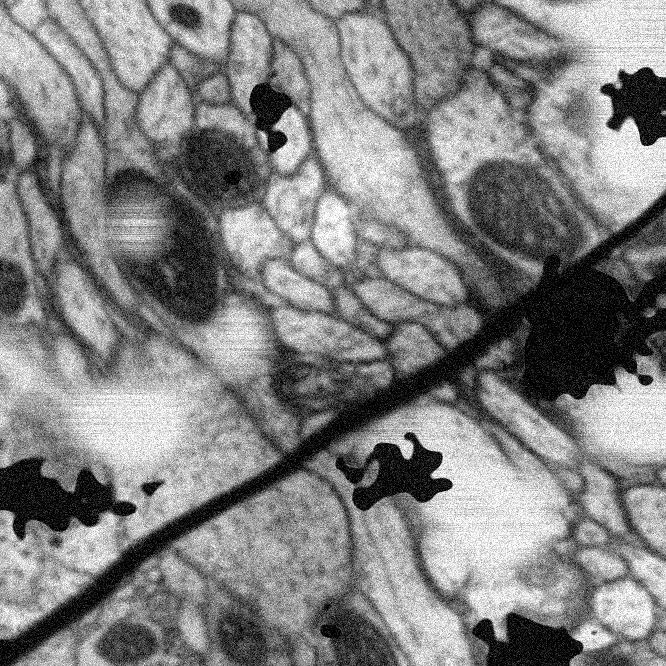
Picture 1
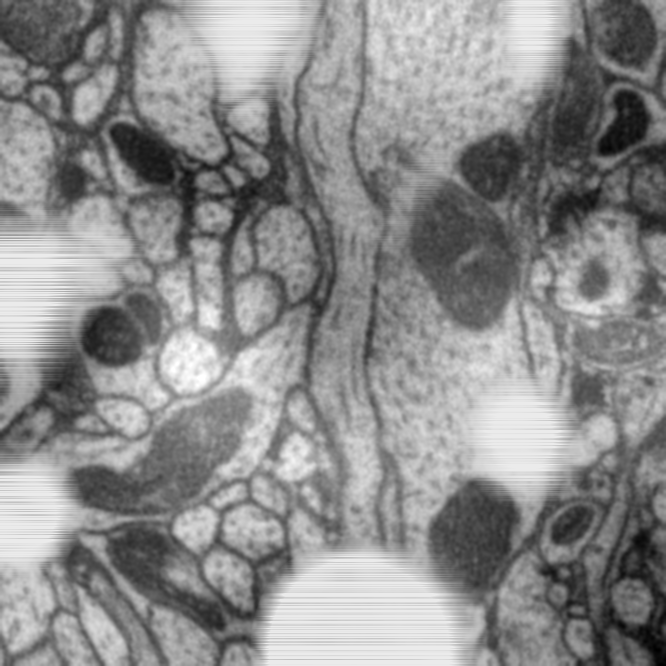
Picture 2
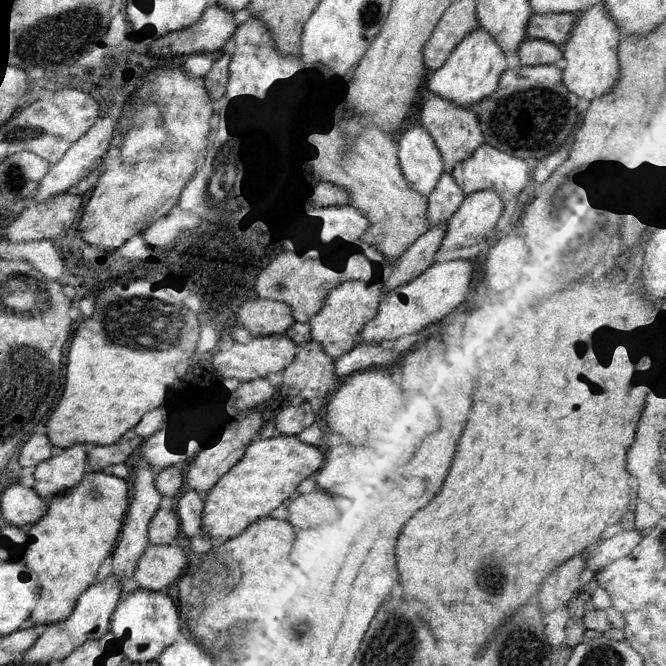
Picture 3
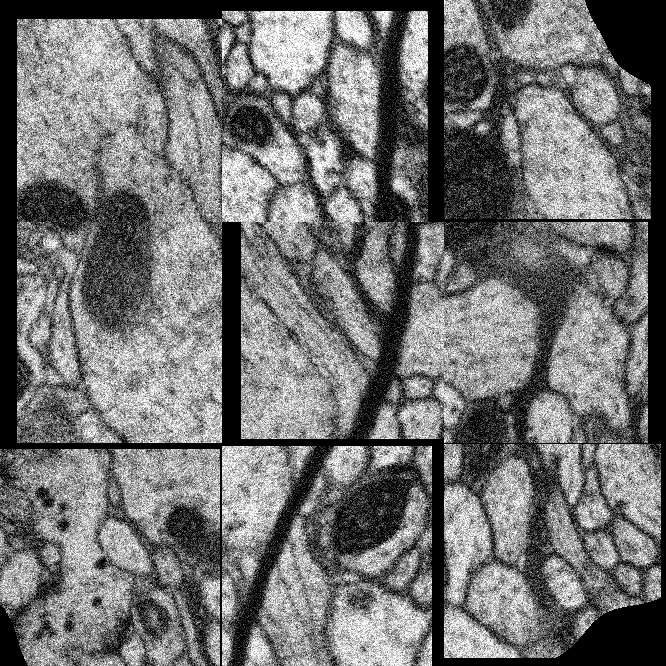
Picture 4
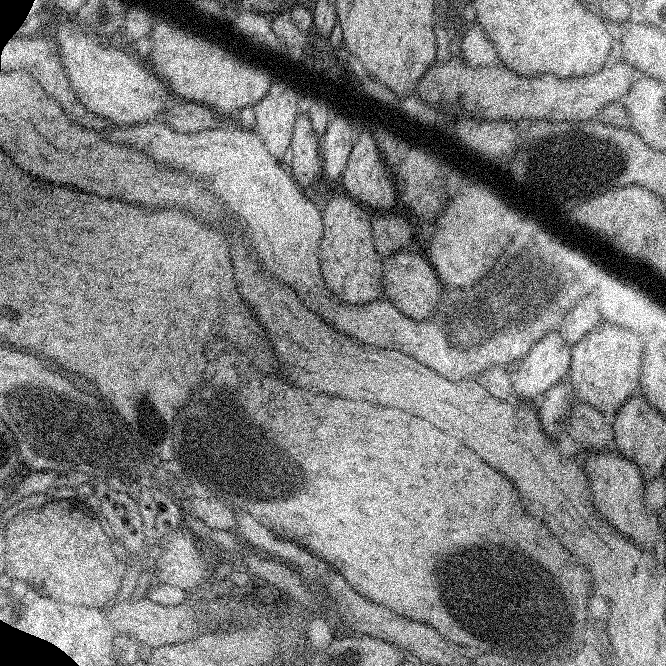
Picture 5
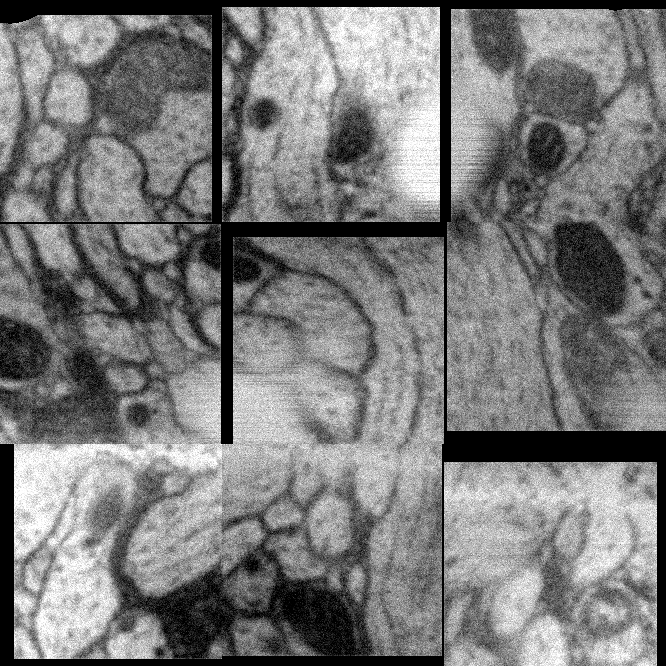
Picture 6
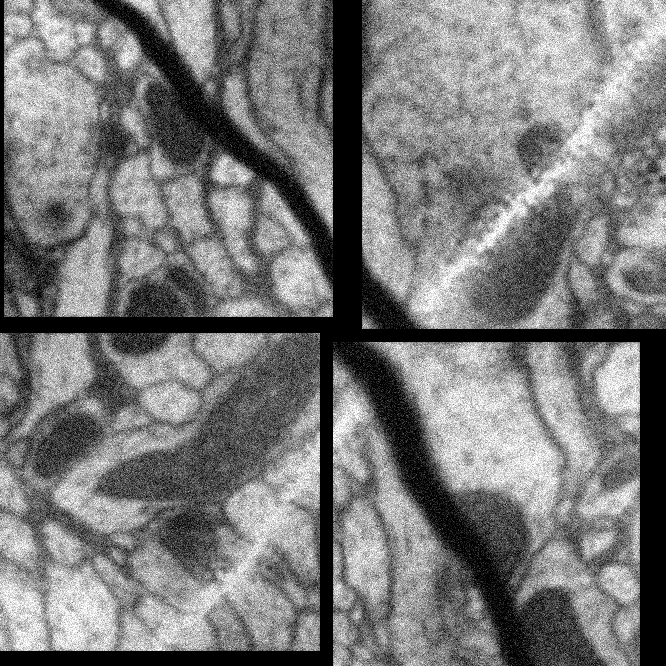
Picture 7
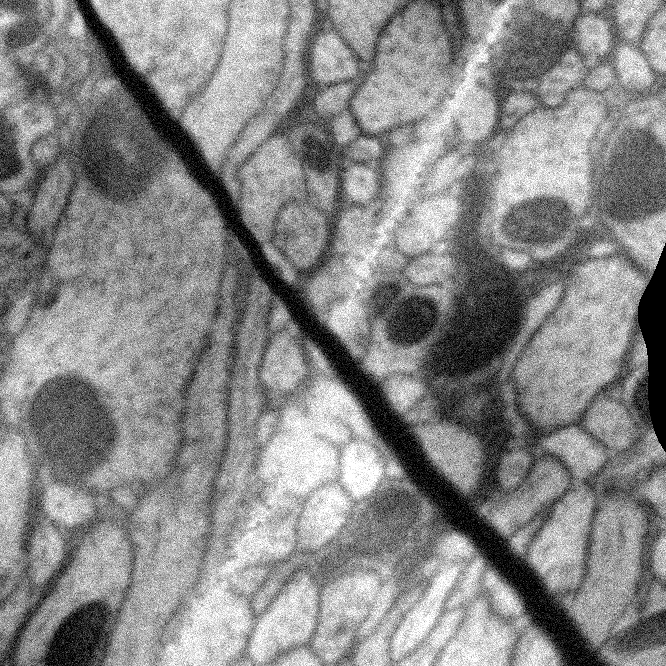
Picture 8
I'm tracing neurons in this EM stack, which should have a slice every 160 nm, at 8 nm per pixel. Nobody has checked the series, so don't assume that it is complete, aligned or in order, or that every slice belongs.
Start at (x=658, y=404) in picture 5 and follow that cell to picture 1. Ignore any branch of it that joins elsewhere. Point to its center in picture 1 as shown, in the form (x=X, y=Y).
(x=291, y=202)

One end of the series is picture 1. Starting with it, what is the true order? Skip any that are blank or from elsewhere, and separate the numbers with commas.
1, 3, 6, 4, 8, 2, 7, 5

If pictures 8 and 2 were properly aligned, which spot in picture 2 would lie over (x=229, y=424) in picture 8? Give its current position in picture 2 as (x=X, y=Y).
(x=365, y=503)

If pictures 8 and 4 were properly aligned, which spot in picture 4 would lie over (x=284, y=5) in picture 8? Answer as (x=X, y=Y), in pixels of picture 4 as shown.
(x=189, y=43)

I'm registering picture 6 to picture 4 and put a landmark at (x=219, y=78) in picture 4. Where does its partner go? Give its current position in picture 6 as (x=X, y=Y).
(x=238, y=199)

